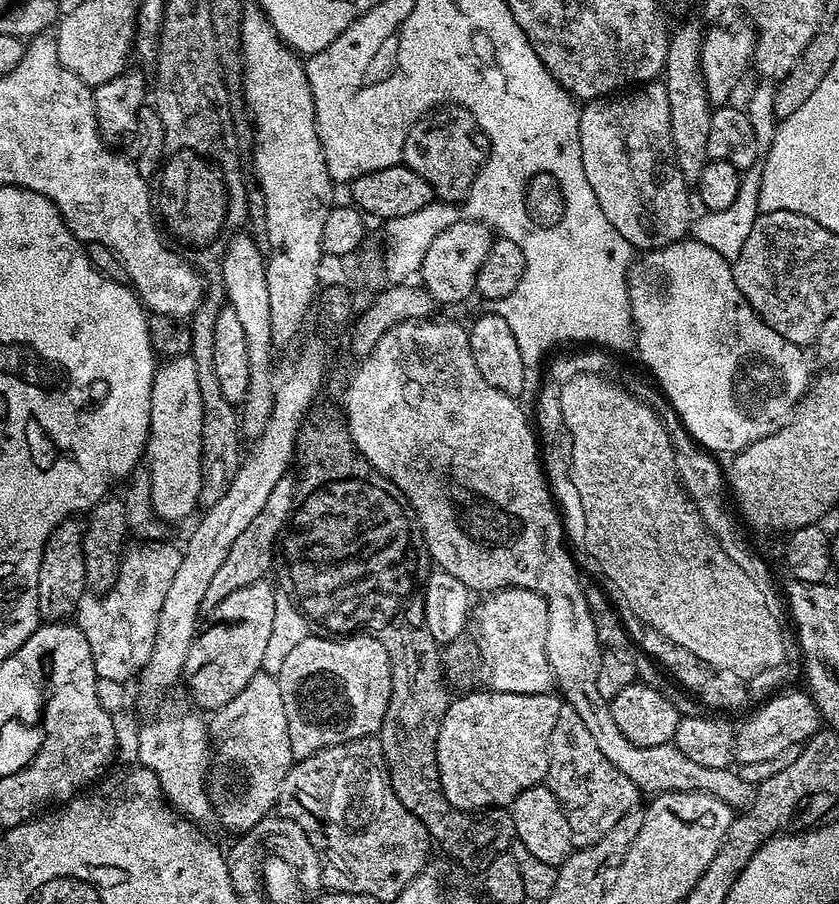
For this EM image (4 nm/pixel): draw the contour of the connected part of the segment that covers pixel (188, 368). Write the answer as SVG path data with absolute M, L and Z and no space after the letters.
M191 355L165 359L157 367L150 394L150 422L146 471L152 483L152 510L164 520L184 520L200 504L202 490L202 394L198 391L198 370L194 370Z

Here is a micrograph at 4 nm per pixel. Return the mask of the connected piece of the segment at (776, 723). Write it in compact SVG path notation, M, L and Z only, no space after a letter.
M807 691L780 692L772 696L761 708L756 708L741 724L735 725L736 737L732 755L737 765L765 762L778 757L782 750L795 744L803 745L820 731L822 717Z

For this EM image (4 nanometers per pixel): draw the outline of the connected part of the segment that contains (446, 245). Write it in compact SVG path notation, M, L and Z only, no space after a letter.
M461 218L447 226L442 234L430 242L429 249L422 258L418 280L437 305L460 304L468 295L473 295L478 270L482 270L482 262L486 262L486 254L490 254L493 239L494 233L488 225Z

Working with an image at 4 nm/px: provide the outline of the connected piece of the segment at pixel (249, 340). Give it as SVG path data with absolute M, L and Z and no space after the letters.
M236 234L224 252L224 261L220 264L220 274L224 278L222 287L227 303L236 311L242 327L246 330L246 354L250 358L250 384L246 390L246 398L240 412L240 426L245 437L259 438L266 430L268 419L272 413L272 397L274 395L274 379L272 380L272 351L274 345L270 334L270 290L266 286L265 253L248 236Z

